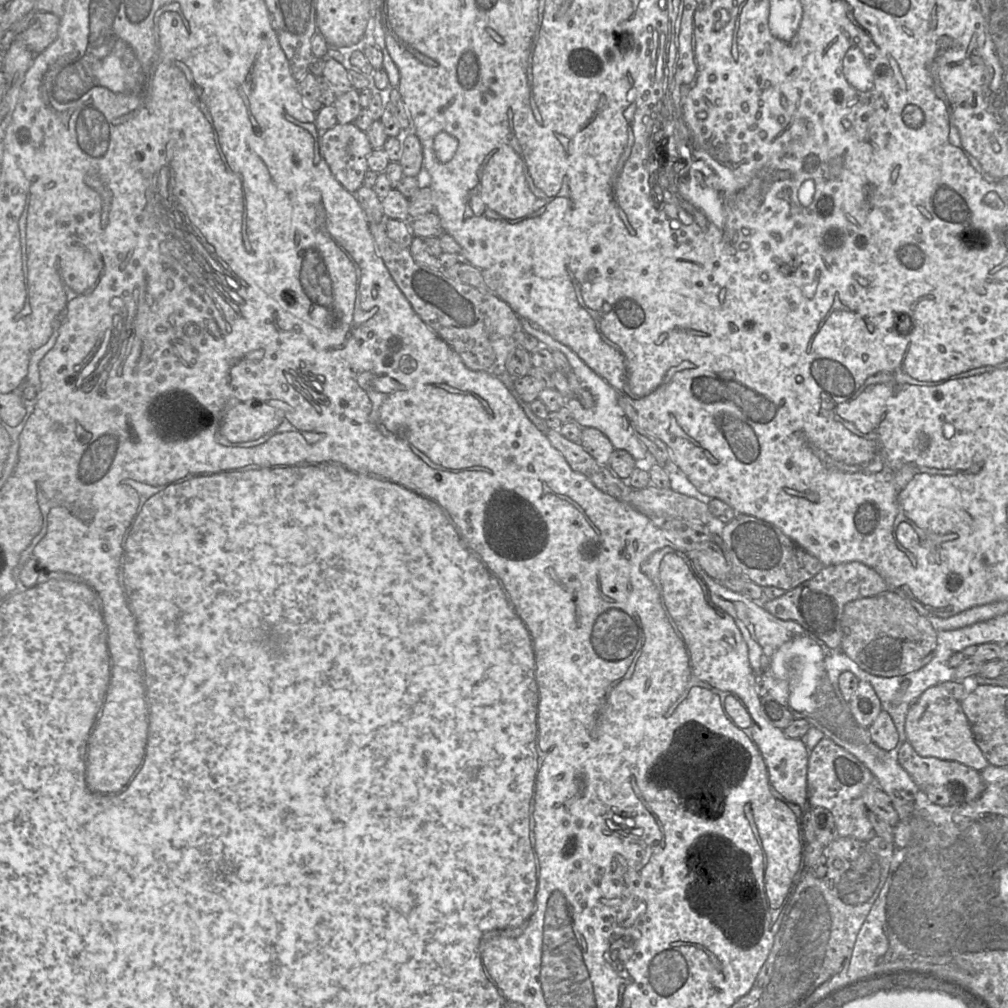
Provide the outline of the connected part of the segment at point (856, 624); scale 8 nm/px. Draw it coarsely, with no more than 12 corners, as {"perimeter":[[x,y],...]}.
{"perimeter":[[900,591],[848,603],[840,649],[895,677],[928,664],[937,632]]}

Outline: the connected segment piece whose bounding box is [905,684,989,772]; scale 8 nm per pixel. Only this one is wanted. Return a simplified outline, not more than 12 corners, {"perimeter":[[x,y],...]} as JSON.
{"perimeter":[[942,684],[910,706],[907,741],[922,757],[989,765],[961,703]]}

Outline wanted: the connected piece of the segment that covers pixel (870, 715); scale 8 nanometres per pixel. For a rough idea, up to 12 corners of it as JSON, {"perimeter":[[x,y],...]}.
{"perimeter":[[859,681],[850,708],[869,728],[882,711],[872,685]]}

